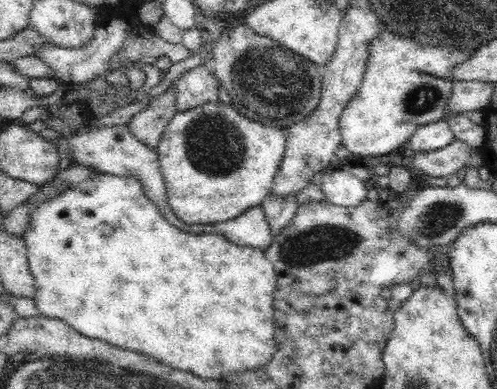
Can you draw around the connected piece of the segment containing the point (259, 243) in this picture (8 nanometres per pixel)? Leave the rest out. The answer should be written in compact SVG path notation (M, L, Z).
M260 206L245 210L233 220L214 223L210 231L223 235L227 240L242 246L265 250L272 243L273 235Z

